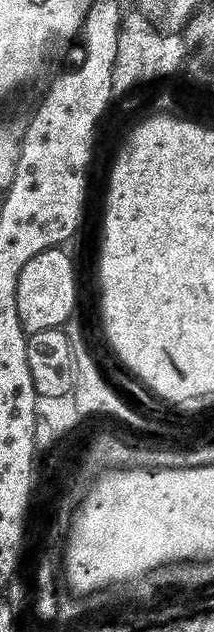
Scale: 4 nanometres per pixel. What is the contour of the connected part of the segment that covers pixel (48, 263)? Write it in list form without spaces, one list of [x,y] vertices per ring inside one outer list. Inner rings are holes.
[[[53,249],[38,253],[38,257],[34,257],[34,261],[22,269],[22,277],[18,281],[18,313],[29,335],[55,327],[63,328],[64,322],[76,311],[76,263],[66,252],[64,249]]]

